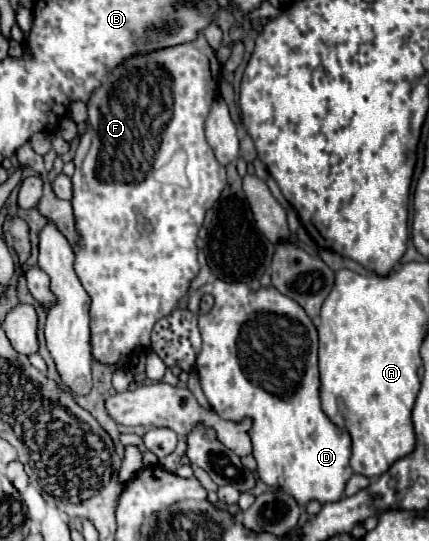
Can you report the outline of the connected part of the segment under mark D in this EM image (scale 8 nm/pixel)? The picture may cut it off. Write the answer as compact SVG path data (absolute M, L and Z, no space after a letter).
M216 278L214 282L204 284L202 288L194 290L190 294L190 298L188 298L188 310L198 312L198 302L200 302L200 296L204 296L204 294L212 294L214 296L212 310L198 318L198 326L200 326L200 334L202 334L202 350L196 356L196 372L200 376L200 386L202 386L202 390L206 394L206 400L210 402L210 406L220 416L224 416L224 420L238 422L242 418L252 418L252 428L250 428L248 434L250 434L252 444L254 444L254 458L258 462L258 476L260 476L262 482L266 482L268 486L270 484L282 486L284 492L288 492L288 494L296 496L296 500L300 500L300 506L304 506L310 500L318 500L320 504L340 500L342 494L344 494L344 486L346 486L348 478L354 474L350 464L348 464L348 458L350 458L350 452L352 452L352 440L350 440L348 432L344 428L336 426L334 422L330 422L330 418L322 410L322 404L320 404L320 376L318 376L318 332L316 332L316 326L312 324L310 316L304 312L304 308L300 308L300 304L296 304L296 300L280 294L272 286L252 290L244 282L224 282L220 278Z

